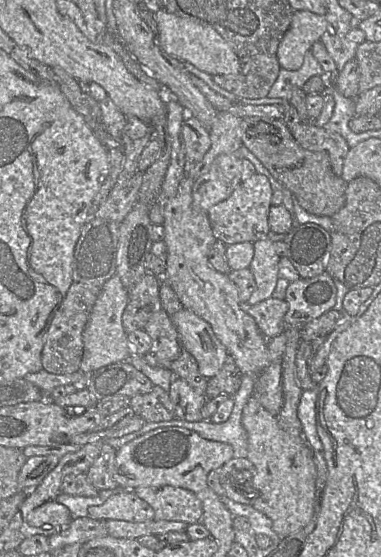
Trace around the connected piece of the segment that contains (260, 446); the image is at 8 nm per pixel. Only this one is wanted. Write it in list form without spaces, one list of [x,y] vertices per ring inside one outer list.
[[[252,394],[252,396],[248,399],[243,412],[242,412],[242,425],[247,433],[247,442],[248,442],[248,455],[247,459],[251,461],[254,465],[254,474],[251,479],[251,485],[257,490],[257,498],[252,499],[252,507],[256,510],[262,512],[267,517],[269,517],[272,521],[273,530],[280,538],[285,538],[294,533],[305,528],[310,521],[313,519],[315,515],[315,491],[316,491],[316,466],[313,459],[313,449],[306,443],[305,439],[302,435],[291,435],[287,431],[285,431],[280,425],[278,421],[278,417],[270,414],[259,402],[259,400]]]

